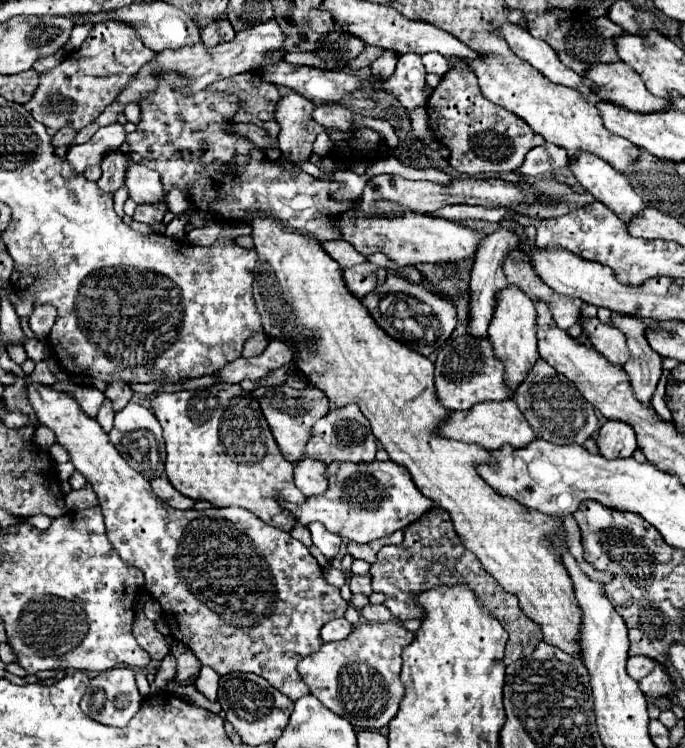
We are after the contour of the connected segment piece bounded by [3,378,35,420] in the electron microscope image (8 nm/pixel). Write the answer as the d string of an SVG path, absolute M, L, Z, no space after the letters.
M17 378L15 384L5 386L3 402L7 404L7 408L25 408L25 412L31 416L31 420L35 420L33 408L31 408L31 404L29 404L29 400L27 400L27 392L23 392L23 384L25 384L25 380Z

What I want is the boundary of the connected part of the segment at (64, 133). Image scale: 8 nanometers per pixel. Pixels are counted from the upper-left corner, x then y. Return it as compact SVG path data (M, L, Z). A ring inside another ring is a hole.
M63 128L63 130L59 130L59 132L53 136L51 142L53 142L53 146L67 146L67 148L69 148L69 144L73 144L75 136L77 136L75 130L71 130L71 128Z

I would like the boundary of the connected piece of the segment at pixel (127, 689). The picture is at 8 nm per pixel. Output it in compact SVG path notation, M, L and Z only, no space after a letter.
M115 668L91 678L91 684L81 700L81 710L99 724L123 728L137 714L137 710L141 708L141 702L143 702L143 696L137 690L133 668Z

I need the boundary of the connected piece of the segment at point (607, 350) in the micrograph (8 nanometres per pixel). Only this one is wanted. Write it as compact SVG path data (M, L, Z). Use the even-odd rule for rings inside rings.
M591 318L587 324L583 324L589 340L593 342L595 350L603 354L611 364L625 366L629 360L629 348L627 348L627 338L623 336L621 330L615 326L601 324L597 318Z

